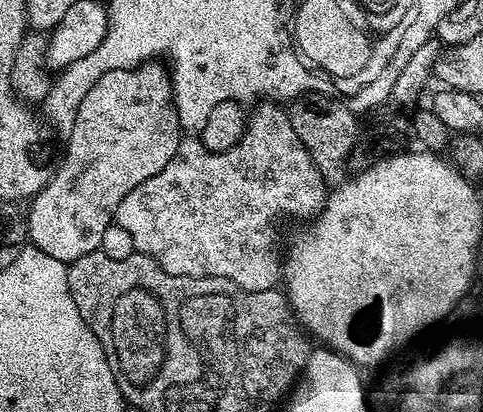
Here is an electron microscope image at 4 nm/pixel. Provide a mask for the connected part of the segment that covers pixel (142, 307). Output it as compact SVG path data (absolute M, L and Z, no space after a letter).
M146 288L126 290L126 294L114 302L110 334L110 352L119 375L135 386L150 383L164 364L164 311L155 291Z

